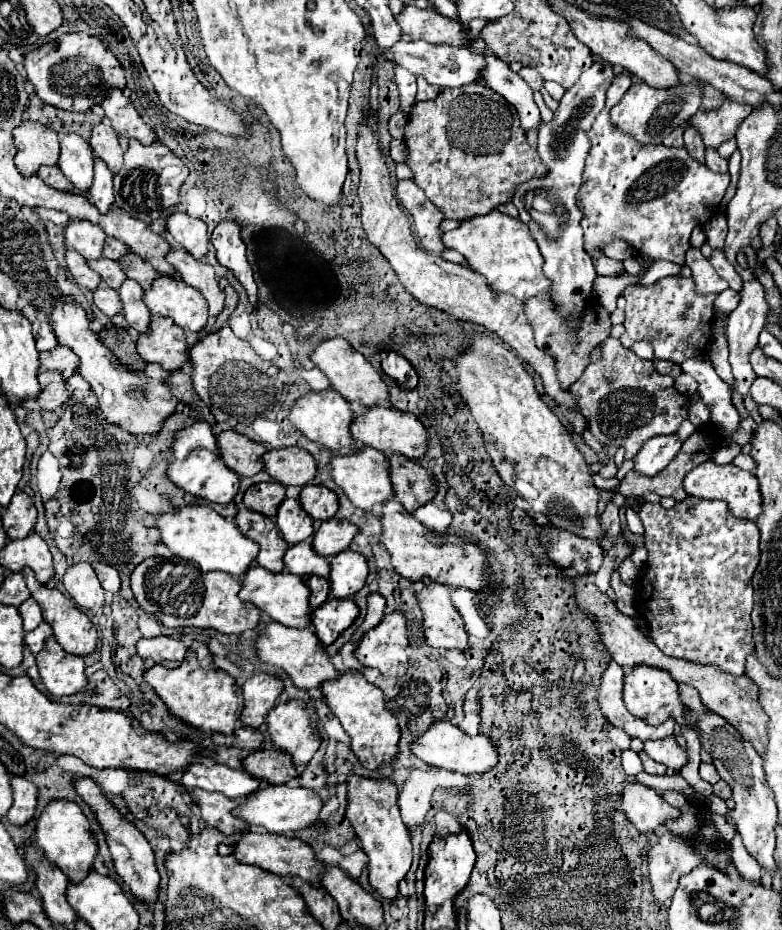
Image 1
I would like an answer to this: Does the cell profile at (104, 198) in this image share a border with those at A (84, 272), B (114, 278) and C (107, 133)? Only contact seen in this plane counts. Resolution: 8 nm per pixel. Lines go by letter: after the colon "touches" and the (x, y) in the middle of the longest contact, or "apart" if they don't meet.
A: apart
B: apart
C: touches (105, 164)

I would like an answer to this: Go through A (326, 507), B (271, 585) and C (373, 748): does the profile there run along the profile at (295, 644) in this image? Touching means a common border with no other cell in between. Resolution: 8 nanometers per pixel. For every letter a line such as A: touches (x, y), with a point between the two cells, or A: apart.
A: apart
B: touches (289, 626)
C: touches (329, 679)

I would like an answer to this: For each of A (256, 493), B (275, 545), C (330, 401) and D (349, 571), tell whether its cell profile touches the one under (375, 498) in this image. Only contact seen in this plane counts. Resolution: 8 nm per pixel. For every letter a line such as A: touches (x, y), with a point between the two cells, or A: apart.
A: apart
B: apart
C: touches (346, 453)
D: apart

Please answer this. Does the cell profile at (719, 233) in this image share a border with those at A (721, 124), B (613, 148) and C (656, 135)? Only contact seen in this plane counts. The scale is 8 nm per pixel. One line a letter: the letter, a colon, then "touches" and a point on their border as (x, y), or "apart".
A: apart
B: touches (710, 218)
C: apart

